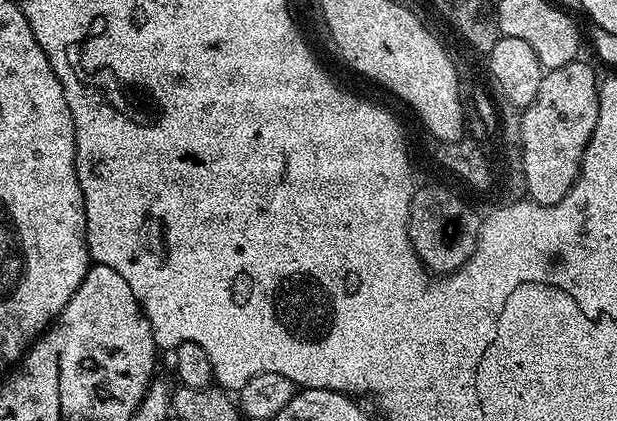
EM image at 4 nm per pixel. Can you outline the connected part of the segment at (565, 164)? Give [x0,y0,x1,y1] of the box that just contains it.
[521,61,599,207]

